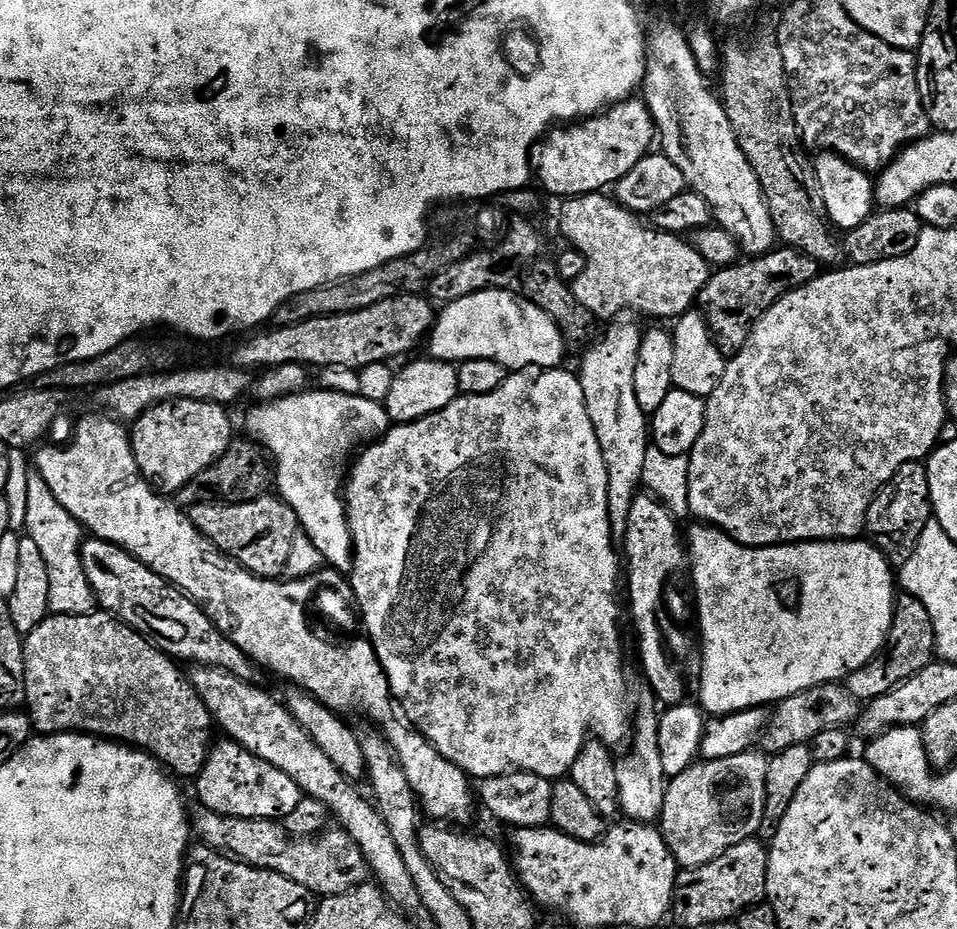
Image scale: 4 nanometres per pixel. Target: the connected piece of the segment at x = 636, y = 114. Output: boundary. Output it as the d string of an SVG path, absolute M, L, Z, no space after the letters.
M640 98L613 104L600 115L590 116L587 120L573 122L567 126L557 126L543 137L538 148L538 180L540 176L541 184L539 187L545 193L548 191L550 195L560 196L559 198L585 196L591 192L611 189L622 178L626 178L626 174L630 174L630 170L634 170L634 166L638 166L638 162L642 162L644 156L653 151L657 136L656 121L652 118L652 111Z

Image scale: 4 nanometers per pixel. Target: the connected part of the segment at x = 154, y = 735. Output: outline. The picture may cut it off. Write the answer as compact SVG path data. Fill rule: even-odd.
M97 610L86 616L49 615L23 641L26 711L37 733L79 732L123 742L155 756L177 777L199 776L214 743L212 715L194 690L191 679L180 669L183 667L148 637L129 628L123 620Z

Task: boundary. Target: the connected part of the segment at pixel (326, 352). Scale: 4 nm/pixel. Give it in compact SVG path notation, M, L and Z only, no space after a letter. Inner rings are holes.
M420 294L395 296L386 302L378 302L378 306L366 306L366 310L310 318L285 328L273 327L272 332L260 330L244 338L249 340L242 341L233 350L230 364L245 370L267 370L287 364L302 364L313 369L328 368L333 364L336 368L359 370L371 364L392 362L395 356L404 356L427 341L434 323L431 306Z

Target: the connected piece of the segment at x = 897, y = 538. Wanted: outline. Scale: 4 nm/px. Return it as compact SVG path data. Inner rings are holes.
M915 460L899 468L892 481L876 495L864 526L870 543L885 556L889 564L899 566L910 562L910 554L914 554L914 546L918 546L918 538L922 538L922 530L931 519L928 470L921 461Z

